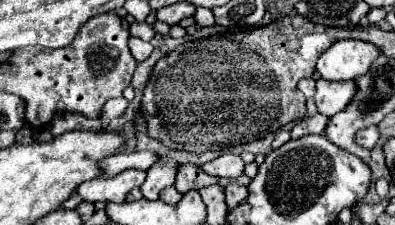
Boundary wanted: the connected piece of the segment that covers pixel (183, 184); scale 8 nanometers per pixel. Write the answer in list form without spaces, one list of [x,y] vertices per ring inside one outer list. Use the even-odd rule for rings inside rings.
[[[184,164],[184,166],[180,166],[180,170],[178,170],[178,174],[176,174],[176,190],[178,192],[182,192],[182,194],[186,194],[186,192],[190,192],[190,190],[200,190],[200,188],[204,188],[204,186],[210,186],[210,184],[216,184],[218,182],[218,178],[216,176],[208,176],[208,174],[204,174],[198,166],[194,166],[194,164]]]

